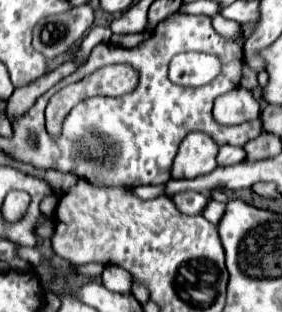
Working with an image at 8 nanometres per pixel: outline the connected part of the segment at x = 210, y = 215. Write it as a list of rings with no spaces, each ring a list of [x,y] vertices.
[[[209,200],[209,204],[205,206],[205,210],[203,210],[203,216],[211,222],[211,224],[219,224],[219,220],[223,218],[223,214],[225,214],[225,208],[227,208],[227,204],[225,202],[217,202],[217,200]]]

